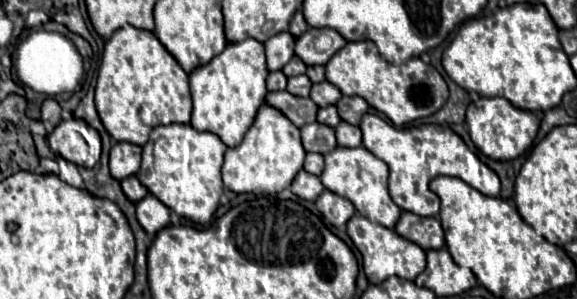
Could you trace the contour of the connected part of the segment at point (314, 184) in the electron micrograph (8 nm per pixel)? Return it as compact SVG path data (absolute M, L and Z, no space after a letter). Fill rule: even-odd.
M300 170L300 172L298 172L298 176L294 178L294 182L292 182L290 190L292 190L298 198L314 202L314 200L324 192L324 186L322 186L320 178L316 178L316 176L312 176L312 174L308 174L308 172Z

